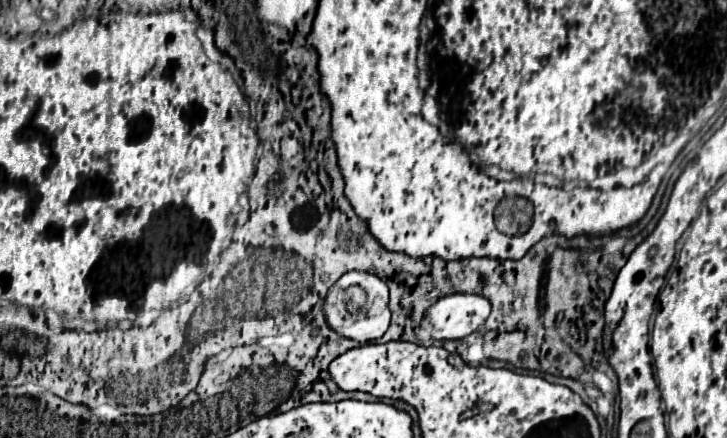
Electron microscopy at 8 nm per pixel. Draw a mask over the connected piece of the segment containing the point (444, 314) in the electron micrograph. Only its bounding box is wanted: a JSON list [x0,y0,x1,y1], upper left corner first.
[422,293,490,339]

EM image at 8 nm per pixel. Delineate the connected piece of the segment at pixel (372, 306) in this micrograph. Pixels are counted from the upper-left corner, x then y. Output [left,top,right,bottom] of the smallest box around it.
[324,271,390,343]

